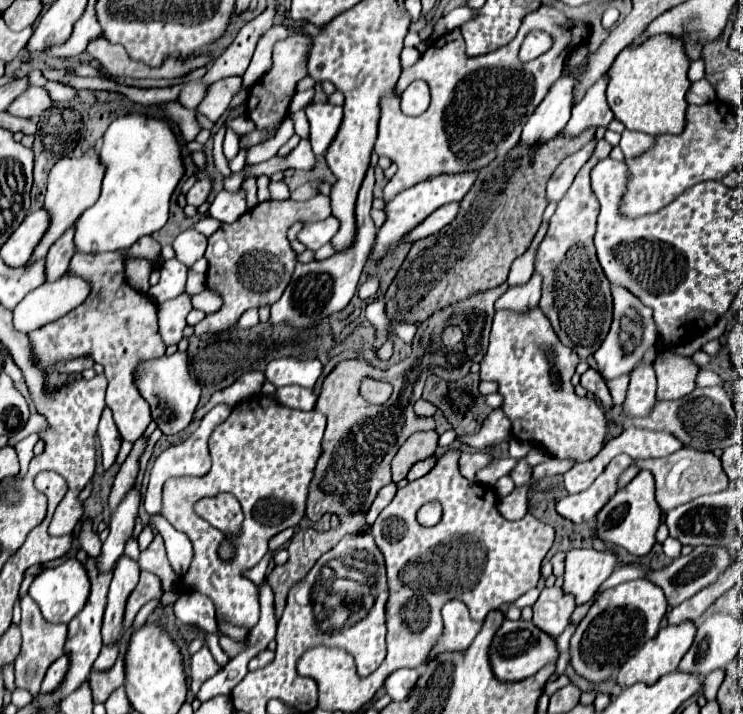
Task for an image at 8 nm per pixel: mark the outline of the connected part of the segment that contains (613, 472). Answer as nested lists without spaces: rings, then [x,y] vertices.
[[[620,454],[620,456],[612,458],[612,462],[606,466],[606,470],[598,476],[598,480],[588,490],[562,498],[558,502],[556,510],[564,518],[568,518],[576,524],[590,520],[614,496],[614,492],[618,490],[616,480],[626,470],[626,466],[630,466],[630,458],[626,454]]]

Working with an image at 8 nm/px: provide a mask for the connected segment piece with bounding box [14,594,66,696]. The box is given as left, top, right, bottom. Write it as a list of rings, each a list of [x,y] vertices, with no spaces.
[[[26,594],[22,598],[22,620],[20,620],[20,630],[22,630],[22,650],[14,662],[16,668],[16,686],[30,690],[34,696],[40,692],[40,684],[44,680],[44,674],[52,660],[64,654],[64,642],[66,642],[66,624],[50,624],[42,618],[38,612],[38,606],[34,600]]]

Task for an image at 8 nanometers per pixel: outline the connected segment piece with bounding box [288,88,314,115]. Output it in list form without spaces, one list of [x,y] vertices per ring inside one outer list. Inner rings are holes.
[[[309,89],[303,92],[298,92],[294,95],[288,109],[288,115],[291,115],[301,109],[304,109],[308,104],[312,103],[314,97],[314,89]]]

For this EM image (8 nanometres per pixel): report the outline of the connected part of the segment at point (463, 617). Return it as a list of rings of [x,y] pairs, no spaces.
[[[448,600],[446,606],[442,608],[442,618],[444,618],[442,640],[432,648],[426,662],[432,660],[438,652],[468,648],[468,644],[478,634],[478,628],[482,626],[482,622],[474,622],[468,616],[468,606],[460,600]]]

